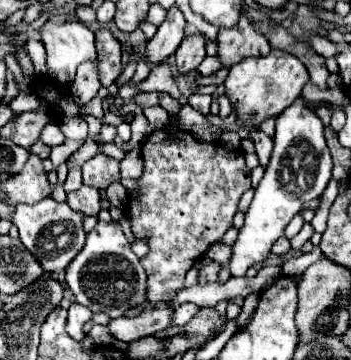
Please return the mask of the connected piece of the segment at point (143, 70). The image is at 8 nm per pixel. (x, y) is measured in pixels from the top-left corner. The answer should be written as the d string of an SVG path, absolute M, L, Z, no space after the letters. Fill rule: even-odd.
M133 47L133 49L135 49L135 53L137 53L137 58L138 58L138 62L137 62L137 68L136 71L132 77L132 79L135 82L141 82L143 80L145 80L149 73L150 73L150 69L148 68L147 64L144 61L144 57L143 55L141 55L141 53L139 53L139 47Z

